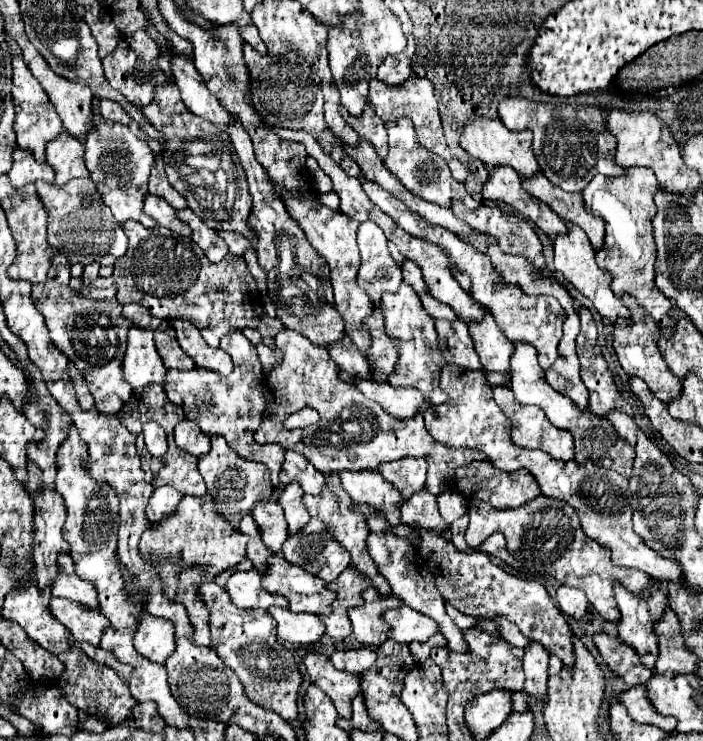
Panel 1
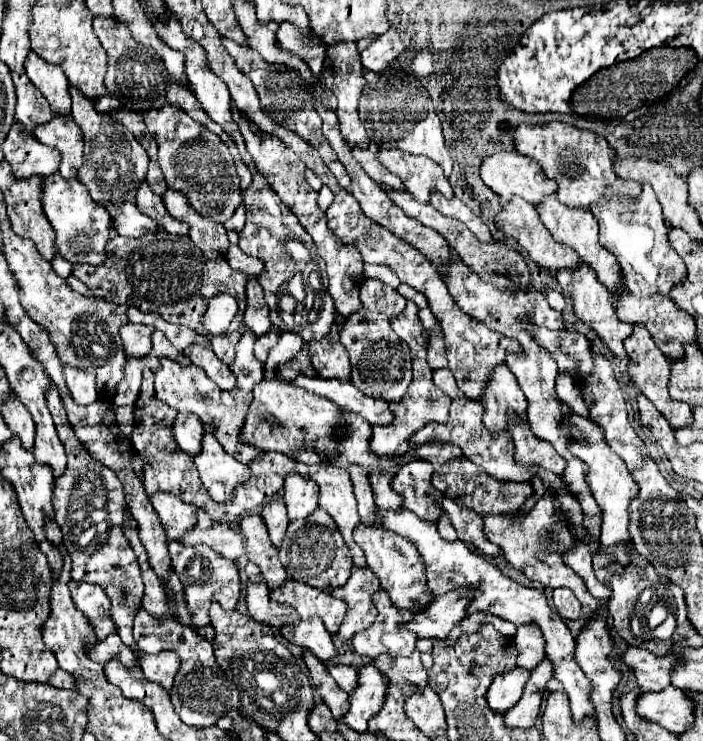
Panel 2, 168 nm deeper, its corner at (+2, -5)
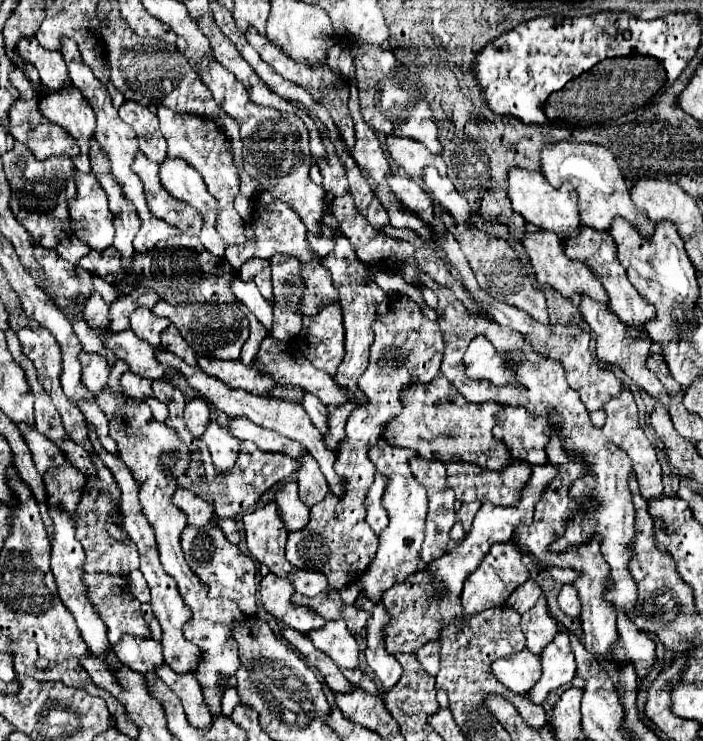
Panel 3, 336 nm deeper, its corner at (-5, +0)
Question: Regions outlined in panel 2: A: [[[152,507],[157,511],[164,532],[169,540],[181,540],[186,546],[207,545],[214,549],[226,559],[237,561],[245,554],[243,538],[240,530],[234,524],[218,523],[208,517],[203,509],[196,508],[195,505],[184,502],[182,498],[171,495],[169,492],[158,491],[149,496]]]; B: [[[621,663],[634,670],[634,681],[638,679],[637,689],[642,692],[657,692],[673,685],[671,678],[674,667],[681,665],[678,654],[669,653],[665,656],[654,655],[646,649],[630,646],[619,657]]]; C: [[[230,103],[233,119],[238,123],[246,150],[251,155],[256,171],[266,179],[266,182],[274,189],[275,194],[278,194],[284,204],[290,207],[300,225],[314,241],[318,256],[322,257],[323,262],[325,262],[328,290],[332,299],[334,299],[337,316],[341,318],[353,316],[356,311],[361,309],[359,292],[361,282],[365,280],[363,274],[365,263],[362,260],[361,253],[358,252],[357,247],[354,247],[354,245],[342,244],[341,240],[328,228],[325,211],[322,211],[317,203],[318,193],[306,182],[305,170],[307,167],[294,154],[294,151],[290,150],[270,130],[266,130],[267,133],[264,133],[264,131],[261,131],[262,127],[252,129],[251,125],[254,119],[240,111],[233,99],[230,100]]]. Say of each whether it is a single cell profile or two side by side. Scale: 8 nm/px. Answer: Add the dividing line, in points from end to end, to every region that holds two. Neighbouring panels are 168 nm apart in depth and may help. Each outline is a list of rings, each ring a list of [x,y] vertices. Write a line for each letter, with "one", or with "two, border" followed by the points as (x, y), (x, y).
A: two, border (197, 508), (194, 525), (181, 539)
B: one
C: one

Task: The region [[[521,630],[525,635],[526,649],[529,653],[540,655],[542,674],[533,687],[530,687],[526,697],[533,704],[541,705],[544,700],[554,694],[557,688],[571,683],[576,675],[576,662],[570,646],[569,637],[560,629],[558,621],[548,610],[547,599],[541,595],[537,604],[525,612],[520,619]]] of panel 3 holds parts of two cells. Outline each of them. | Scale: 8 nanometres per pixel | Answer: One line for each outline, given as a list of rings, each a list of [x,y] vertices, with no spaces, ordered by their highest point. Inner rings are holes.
[[[542,595],[537,604],[521,616],[520,625],[526,639],[525,650],[529,650],[529,653],[536,655],[541,655],[541,651],[545,649],[549,643],[553,642],[555,635],[557,635],[560,630],[558,621],[551,615],[550,610],[548,610],[547,599]]]
[[[559,630],[553,642],[541,651],[542,674],[526,697],[533,704],[541,705],[544,700],[554,694],[557,688],[571,683],[576,675],[576,662],[570,646],[569,637]]]

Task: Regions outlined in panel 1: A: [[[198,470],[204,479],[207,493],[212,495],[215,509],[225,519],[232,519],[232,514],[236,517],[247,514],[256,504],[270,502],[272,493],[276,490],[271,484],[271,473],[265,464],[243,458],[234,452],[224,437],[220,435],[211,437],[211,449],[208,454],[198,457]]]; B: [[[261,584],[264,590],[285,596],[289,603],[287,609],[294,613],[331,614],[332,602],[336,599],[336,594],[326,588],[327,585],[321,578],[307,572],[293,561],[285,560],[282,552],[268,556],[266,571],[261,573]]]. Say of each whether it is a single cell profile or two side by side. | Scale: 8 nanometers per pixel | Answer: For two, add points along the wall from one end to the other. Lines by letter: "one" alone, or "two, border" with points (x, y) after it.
A: one
B: one

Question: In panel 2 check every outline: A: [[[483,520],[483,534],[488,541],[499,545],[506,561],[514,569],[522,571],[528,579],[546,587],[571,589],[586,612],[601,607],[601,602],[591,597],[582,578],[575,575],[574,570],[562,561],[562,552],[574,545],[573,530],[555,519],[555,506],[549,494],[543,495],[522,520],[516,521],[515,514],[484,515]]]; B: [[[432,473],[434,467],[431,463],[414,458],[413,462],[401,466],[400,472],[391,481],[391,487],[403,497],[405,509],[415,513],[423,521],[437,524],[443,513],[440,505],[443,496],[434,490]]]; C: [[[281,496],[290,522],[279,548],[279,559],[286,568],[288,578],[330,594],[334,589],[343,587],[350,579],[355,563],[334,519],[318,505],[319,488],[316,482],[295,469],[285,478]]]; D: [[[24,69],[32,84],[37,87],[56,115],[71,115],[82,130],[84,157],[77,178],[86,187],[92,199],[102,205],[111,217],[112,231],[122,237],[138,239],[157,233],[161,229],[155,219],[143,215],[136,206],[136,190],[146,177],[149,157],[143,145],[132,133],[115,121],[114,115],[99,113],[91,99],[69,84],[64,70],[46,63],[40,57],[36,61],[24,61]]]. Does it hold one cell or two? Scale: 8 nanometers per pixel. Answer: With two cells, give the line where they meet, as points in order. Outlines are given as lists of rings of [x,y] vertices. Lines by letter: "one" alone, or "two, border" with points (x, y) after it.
A: one
B: one
C: two, border (318, 507), (308, 516), (290, 522)
D: two, border (70, 85), (68, 91), (71, 114)

